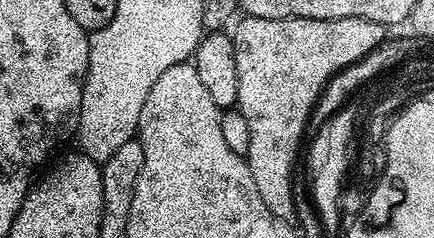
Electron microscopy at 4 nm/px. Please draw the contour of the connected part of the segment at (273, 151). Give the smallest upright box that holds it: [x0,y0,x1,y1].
[232,17,388,222]

